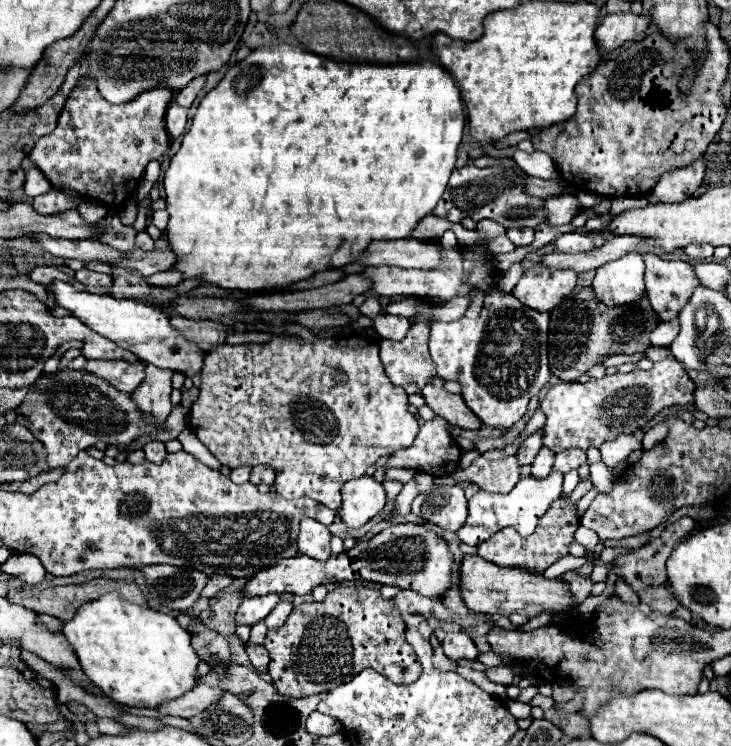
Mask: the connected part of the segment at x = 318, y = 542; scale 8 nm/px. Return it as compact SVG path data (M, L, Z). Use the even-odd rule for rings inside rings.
M302 520L300 522L298 548L300 548L302 554L306 554L314 560L328 560L330 554L332 554L330 530L316 520Z

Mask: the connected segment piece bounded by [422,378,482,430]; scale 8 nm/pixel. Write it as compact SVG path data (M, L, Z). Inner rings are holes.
M434 378L424 390L422 396L426 404L442 416L446 422L458 428L468 428L468 430L480 430L480 420L476 420L476 414L470 412L470 408L464 404L460 394L448 394L444 390L444 380Z

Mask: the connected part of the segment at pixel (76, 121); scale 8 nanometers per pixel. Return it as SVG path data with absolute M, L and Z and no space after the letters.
M82 78L78 86L72 90L70 98L66 100L66 106L58 118L58 126L52 134L42 136L34 150L30 152L30 160L44 172L44 176L50 180L52 186L78 192L84 198L92 198L112 210L120 208L128 198L134 196L138 190L140 180L144 178L146 164L150 160L158 160L166 148L170 146L170 136L166 132L164 116L168 110L168 104L172 102L172 90L168 88L156 88L154 92L140 94L132 104L108 104L102 100L102 96L96 92L96 86Z

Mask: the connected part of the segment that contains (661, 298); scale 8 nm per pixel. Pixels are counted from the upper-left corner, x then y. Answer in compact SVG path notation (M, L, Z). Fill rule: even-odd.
M644 254L646 262L646 292L660 322L670 322L680 316L680 310L690 300L694 288L700 286L692 266L682 260L662 260L654 254Z

